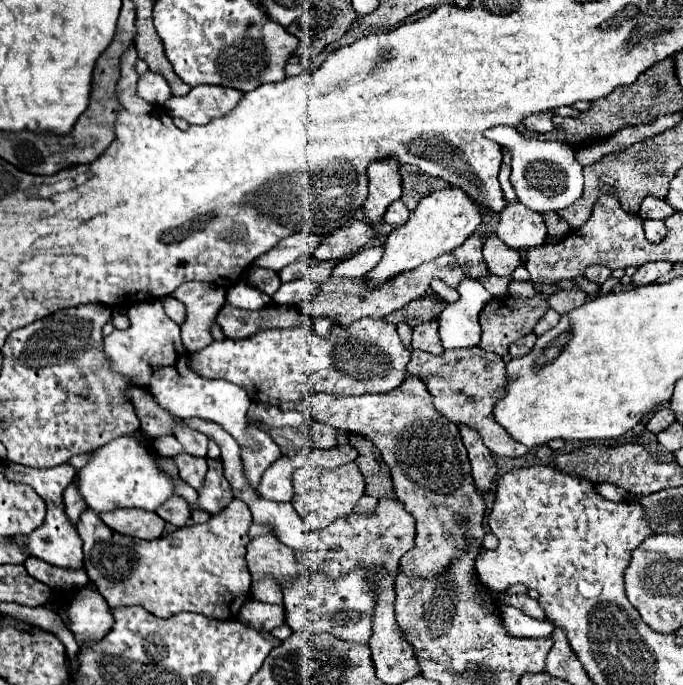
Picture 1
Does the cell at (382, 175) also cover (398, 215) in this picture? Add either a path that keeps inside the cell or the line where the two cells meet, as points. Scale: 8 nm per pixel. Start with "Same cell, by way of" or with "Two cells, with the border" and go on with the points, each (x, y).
Two cells, with the border (383, 221), (384, 213), (386, 213), (388, 207), (390, 207), (390, 205), (394, 201), (401, 199)

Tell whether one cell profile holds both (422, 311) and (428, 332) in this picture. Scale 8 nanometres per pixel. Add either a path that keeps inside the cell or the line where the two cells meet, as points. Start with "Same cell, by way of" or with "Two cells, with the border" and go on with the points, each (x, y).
Two cells, with the border (412, 328), (413, 326), (418, 326), (427, 323), (428, 321), (431, 321), (433, 318), (437, 318)

